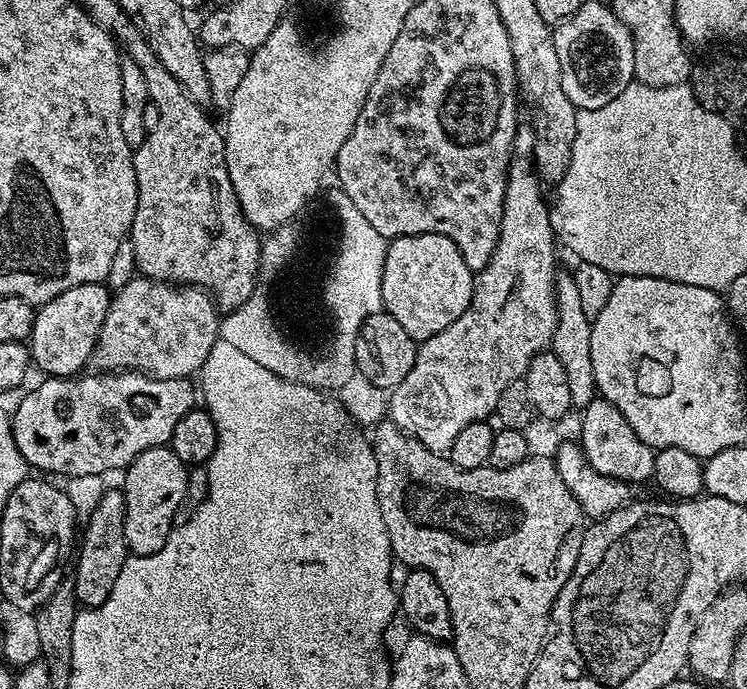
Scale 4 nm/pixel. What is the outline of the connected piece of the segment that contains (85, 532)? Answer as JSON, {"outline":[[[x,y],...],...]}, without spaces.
{"outline":[[[119,487],[108,488],[97,498],[96,505],[93,506],[92,513],[88,516],[88,521],[85,524],[83,521],[82,535],[78,540],[78,551],[74,556],[76,576],[71,577],[72,590],[76,593],[77,601],[84,608],[97,608],[102,606],[102,602],[106,602],[106,598],[110,598],[110,590],[114,590],[114,582],[118,582],[118,574],[127,562],[129,555],[128,543],[126,542],[126,502],[124,501],[124,493]]]}

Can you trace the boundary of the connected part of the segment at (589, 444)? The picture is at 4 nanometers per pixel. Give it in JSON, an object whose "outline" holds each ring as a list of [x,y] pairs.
{"outline":[[[597,398],[582,409],[581,416],[584,417],[580,420],[578,443],[590,466],[594,466],[598,474],[606,474],[629,486],[637,486],[636,484],[642,483],[643,480],[652,480],[656,452],[650,446],[646,446],[642,438],[638,438],[634,426],[626,422],[626,417],[622,410],[618,410],[618,406],[614,406],[609,400]]]}

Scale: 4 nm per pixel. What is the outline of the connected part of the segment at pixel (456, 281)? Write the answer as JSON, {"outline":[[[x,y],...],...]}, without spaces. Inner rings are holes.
{"outline":[[[422,234],[421,236],[398,236],[395,237],[387,245],[388,253],[385,254],[385,269],[382,270],[382,302],[383,311],[389,312],[394,318],[398,318],[398,323],[402,325],[402,330],[406,330],[406,334],[410,334],[413,340],[423,342],[429,340],[434,334],[438,334],[442,330],[446,330],[446,326],[450,326],[456,319],[466,310],[466,306],[470,306],[470,298],[472,297],[472,285],[474,283],[474,274],[466,266],[466,262],[462,258],[462,254],[458,250],[458,246],[454,246],[454,242],[450,242],[450,238],[446,238],[442,234]]]}

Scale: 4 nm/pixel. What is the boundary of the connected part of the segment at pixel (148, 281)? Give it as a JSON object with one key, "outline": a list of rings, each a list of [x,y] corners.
{"outline":[[[135,278],[115,289],[108,302],[108,313],[92,351],[91,367],[102,372],[143,372],[156,380],[188,378],[199,373],[220,334],[221,317],[217,305],[203,288],[173,286],[151,278]]]}

